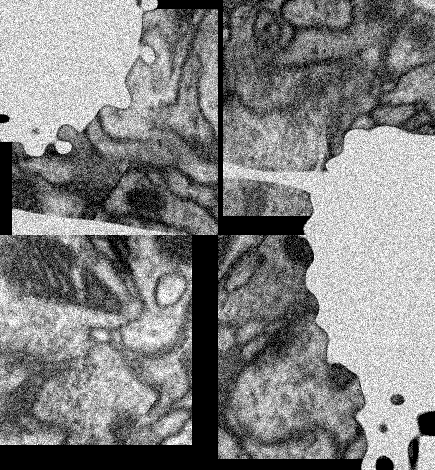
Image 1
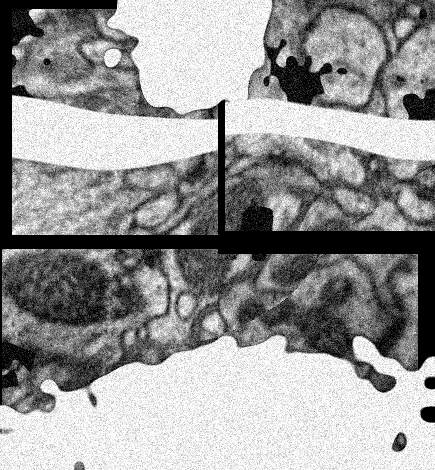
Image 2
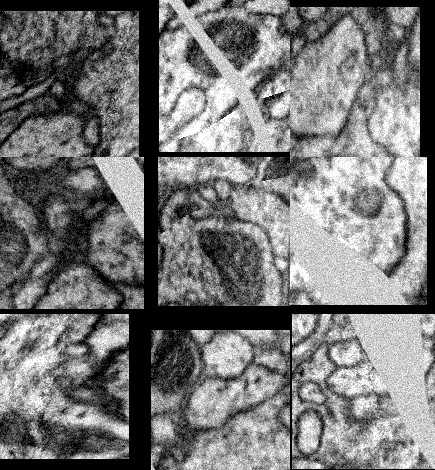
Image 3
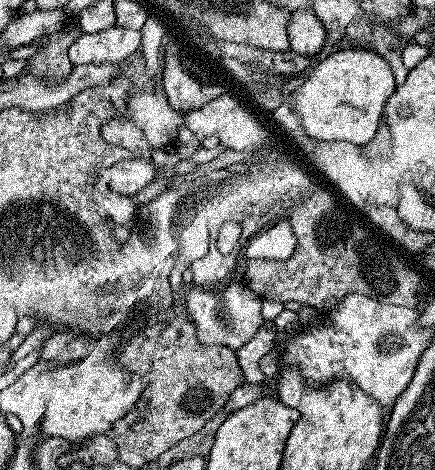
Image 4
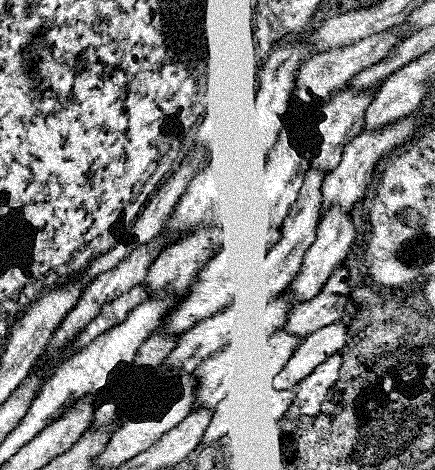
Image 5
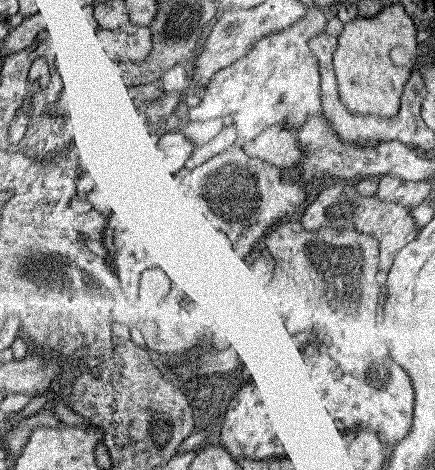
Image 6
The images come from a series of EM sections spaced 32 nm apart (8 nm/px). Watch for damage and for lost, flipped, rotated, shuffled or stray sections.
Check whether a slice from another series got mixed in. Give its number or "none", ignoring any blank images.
5

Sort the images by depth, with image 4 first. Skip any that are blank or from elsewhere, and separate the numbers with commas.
4, 2, 1, 6, 3

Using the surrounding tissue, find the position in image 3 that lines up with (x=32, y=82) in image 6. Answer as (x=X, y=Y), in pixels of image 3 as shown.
(x=308, y=404)

